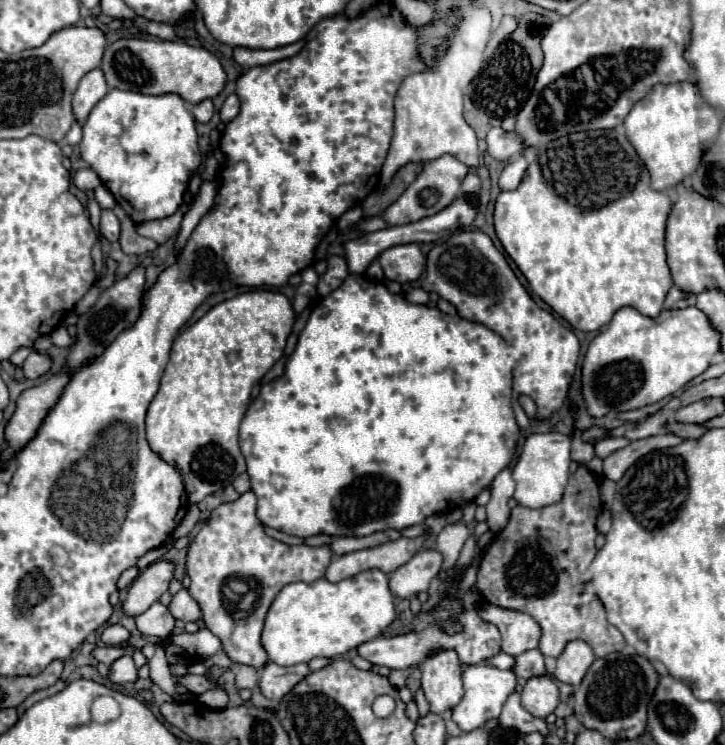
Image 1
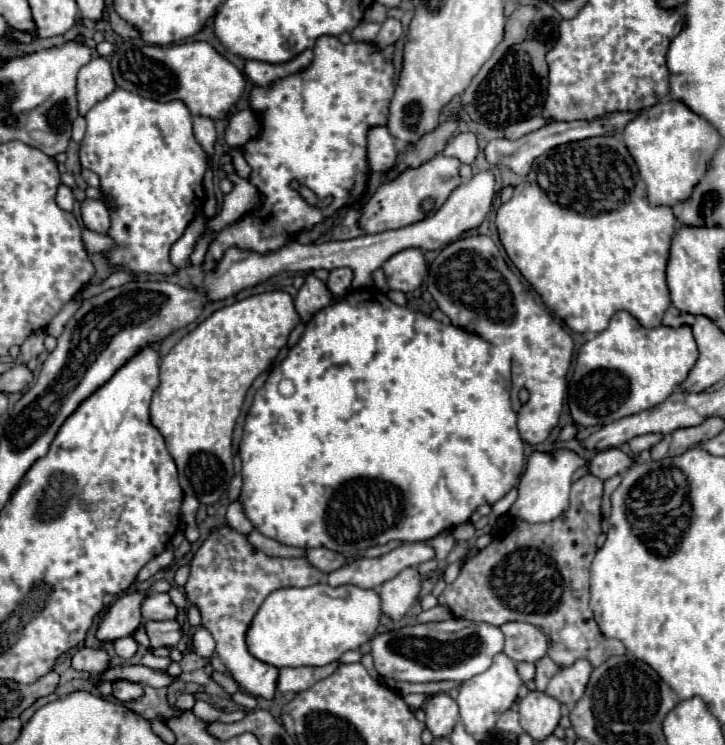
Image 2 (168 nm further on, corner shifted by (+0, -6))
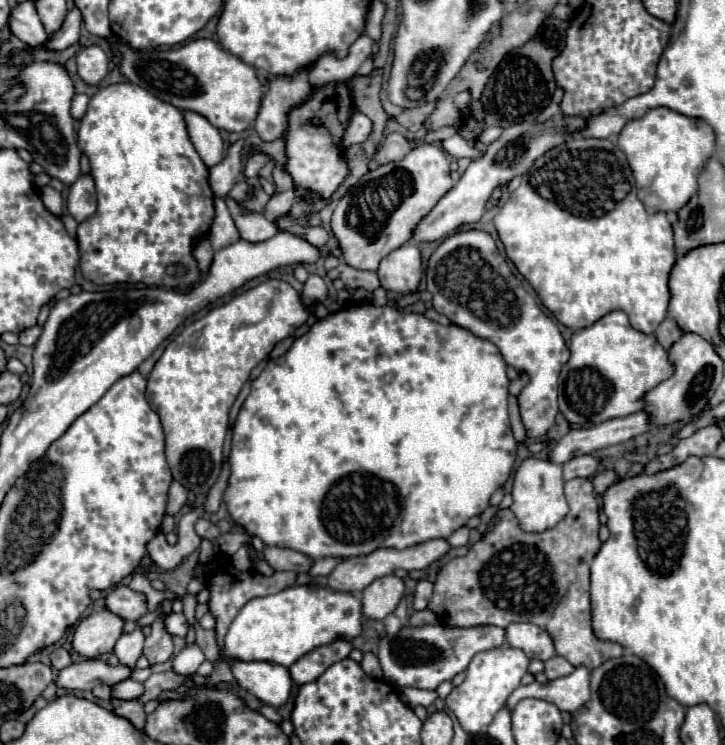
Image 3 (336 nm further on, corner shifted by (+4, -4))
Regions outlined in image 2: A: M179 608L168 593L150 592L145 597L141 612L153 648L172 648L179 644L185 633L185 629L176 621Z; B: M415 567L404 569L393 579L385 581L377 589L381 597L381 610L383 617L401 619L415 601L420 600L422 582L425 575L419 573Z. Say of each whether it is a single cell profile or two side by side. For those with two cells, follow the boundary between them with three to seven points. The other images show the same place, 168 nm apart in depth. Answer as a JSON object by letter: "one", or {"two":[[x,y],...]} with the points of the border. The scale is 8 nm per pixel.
{"A":{"two":[[175,620],[149,619],[145,622]]},"B":"one"}

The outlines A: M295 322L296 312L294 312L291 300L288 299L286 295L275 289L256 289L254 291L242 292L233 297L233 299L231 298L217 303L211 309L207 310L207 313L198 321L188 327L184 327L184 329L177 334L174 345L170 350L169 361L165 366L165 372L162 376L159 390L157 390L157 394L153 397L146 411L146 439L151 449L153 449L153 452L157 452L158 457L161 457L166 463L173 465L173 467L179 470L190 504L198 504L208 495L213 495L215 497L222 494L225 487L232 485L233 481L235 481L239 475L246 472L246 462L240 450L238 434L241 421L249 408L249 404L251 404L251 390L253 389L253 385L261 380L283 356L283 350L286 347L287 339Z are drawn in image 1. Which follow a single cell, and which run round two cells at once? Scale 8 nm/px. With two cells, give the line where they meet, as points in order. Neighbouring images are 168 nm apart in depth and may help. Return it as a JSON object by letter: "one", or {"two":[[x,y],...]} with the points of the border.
{"A":"one"}

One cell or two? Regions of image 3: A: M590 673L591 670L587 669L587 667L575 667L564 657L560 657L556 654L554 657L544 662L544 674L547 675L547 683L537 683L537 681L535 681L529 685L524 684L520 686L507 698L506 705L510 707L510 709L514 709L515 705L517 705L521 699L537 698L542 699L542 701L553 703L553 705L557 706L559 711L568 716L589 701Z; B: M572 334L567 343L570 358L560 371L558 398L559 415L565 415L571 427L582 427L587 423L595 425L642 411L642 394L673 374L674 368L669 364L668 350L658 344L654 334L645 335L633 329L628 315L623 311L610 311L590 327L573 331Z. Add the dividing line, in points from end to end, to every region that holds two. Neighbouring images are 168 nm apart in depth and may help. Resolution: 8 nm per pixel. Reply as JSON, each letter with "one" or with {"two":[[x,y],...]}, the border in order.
{"A":{"two":[[576,668],[564,676],[548,680]]},"B":"one"}

